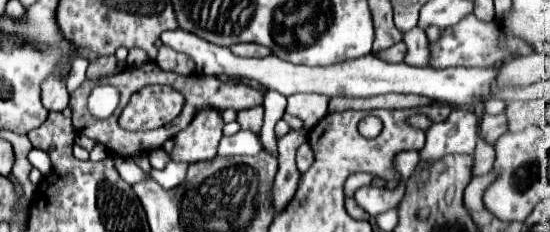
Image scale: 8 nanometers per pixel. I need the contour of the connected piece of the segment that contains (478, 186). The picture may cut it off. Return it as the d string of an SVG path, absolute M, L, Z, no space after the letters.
M486 173L482 177L476 177L468 183L466 191L464 191L464 207L468 211L472 211L470 215L476 215L476 213L484 213L484 203L482 203L482 193L484 193L484 187L488 187L488 183L494 179L494 173Z

